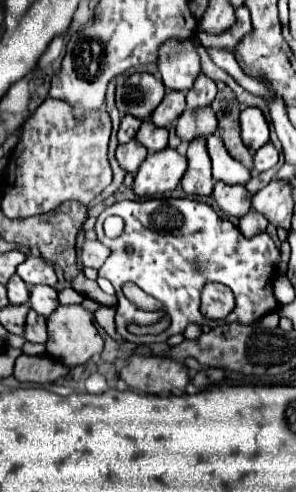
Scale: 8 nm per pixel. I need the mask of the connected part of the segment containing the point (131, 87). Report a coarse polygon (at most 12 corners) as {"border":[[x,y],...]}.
{"border":[[137,71],[117,87],[117,109],[147,121],[163,83]]}

